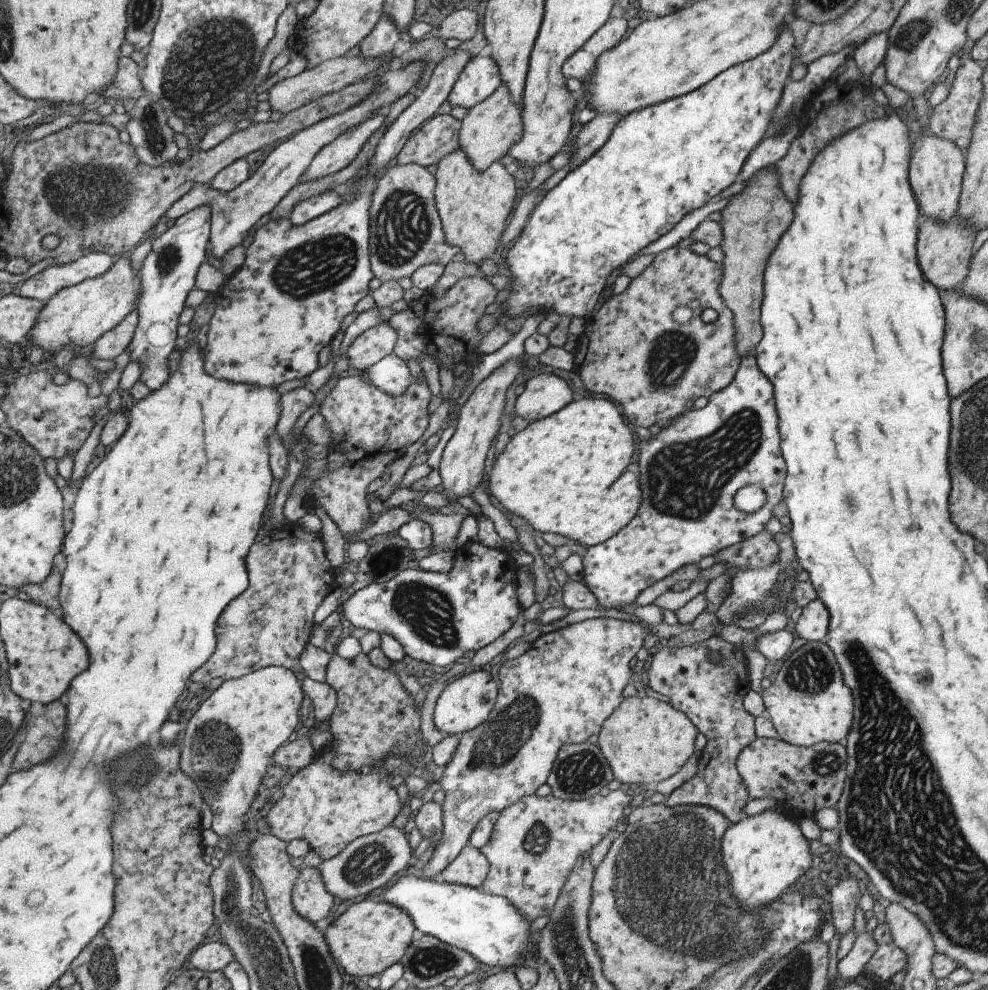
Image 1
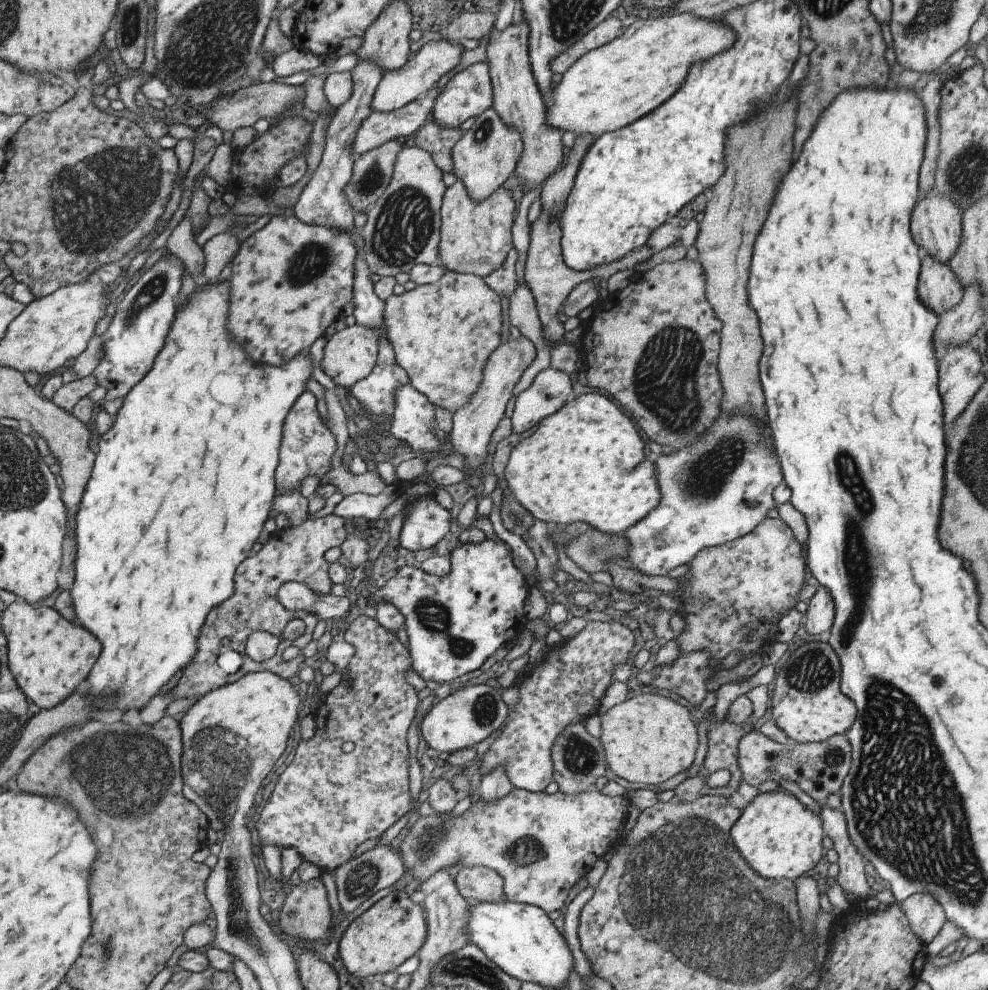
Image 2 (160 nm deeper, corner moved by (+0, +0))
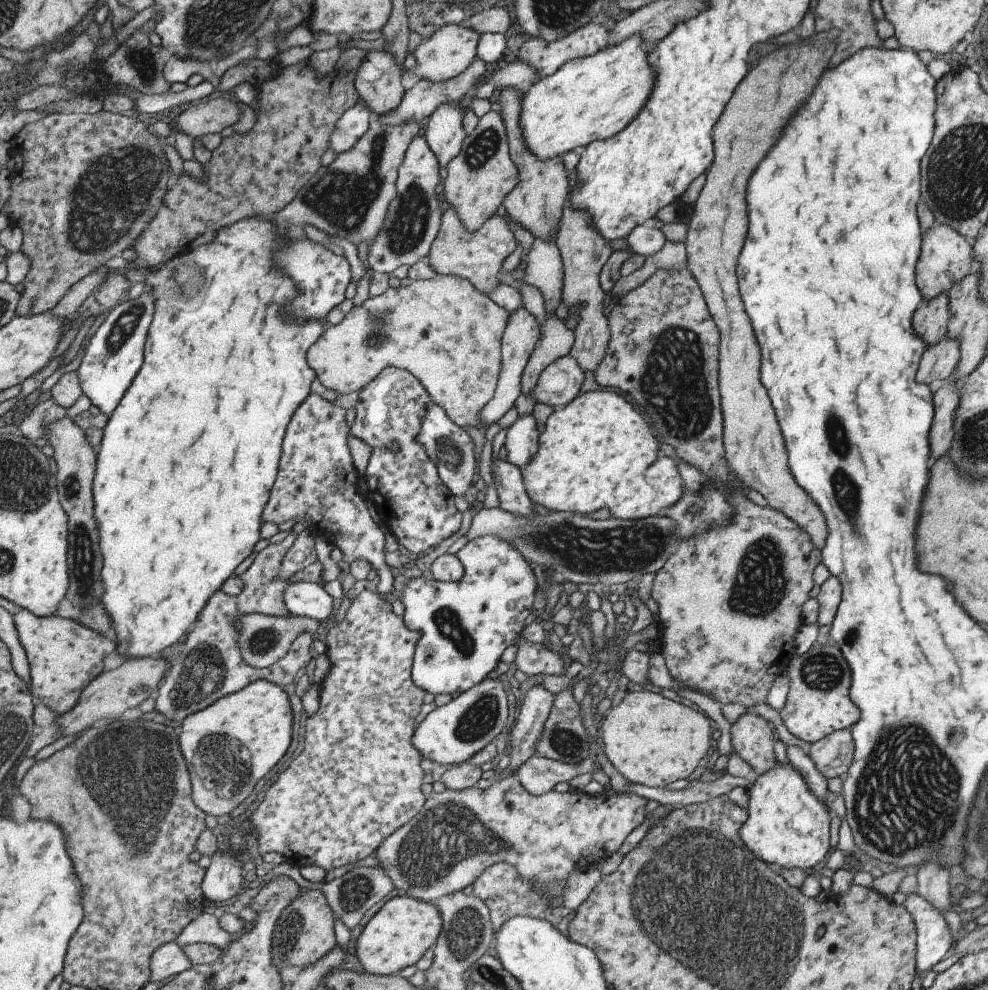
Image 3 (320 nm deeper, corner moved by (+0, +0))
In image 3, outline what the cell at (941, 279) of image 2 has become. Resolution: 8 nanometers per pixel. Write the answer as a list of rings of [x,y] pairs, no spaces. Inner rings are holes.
[[[944,291],[923,308],[917,308],[913,314],[913,332],[925,342],[925,346],[936,345],[946,336],[948,318],[948,296]]]

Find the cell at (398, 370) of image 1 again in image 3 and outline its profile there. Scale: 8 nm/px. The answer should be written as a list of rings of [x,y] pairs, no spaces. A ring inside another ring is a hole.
[[[435,405],[426,412],[416,439],[426,448],[425,452],[428,454],[429,460],[436,466],[441,482],[445,483],[453,496],[464,498],[468,490],[473,488],[472,484],[477,478],[477,466],[473,458],[475,445],[469,434],[465,432],[463,427],[453,424],[447,418],[445,411]]]

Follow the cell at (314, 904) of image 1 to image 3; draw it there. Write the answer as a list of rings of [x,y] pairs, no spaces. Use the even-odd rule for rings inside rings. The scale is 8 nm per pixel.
[[[307,890],[299,894],[277,917],[272,930],[270,959],[279,973],[285,966],[303,968],[317,962],[334,947],[332,910],[327,906],[322,892]]]

